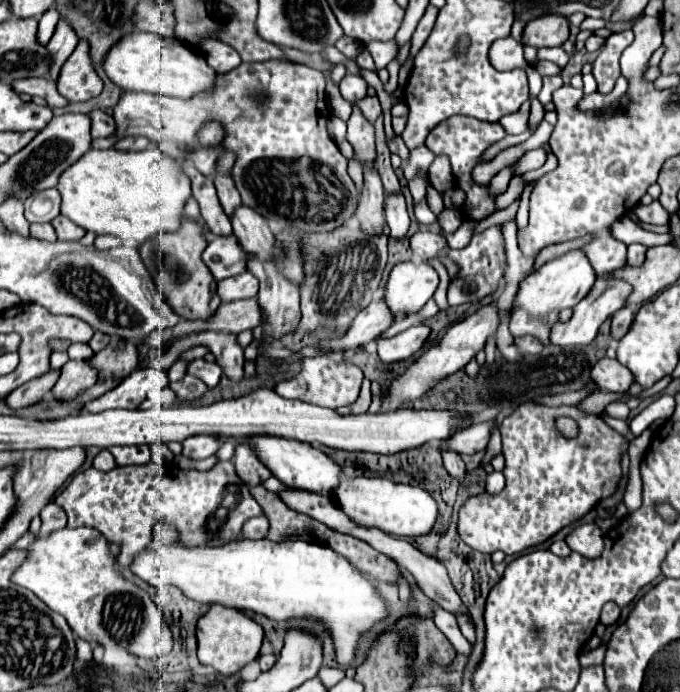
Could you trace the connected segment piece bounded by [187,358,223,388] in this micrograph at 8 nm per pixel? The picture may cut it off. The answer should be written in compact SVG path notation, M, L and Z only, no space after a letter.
M197 358L193 362L189 362L189 368L187 368L189 374L201 378L209 388L215 388L221 380L221 368L215 364L215 362L205 362L203 358Z

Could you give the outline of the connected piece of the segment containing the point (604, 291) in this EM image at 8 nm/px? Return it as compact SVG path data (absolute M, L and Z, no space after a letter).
M597 278L593 288L589 290L589 294L573 306L573 316L569 322L559 322L553 326L551 332L551 344L557 346L585 346L589 344L595 336L599 326L605 322L605 318L609 318L613 312L621 310L621 306L625 306L625 296L629 296L629 284L625 284L623 280L601 280Z

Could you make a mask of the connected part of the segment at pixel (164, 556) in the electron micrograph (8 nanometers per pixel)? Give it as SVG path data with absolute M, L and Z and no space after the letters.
M155 524L153 538L145 552L139 552L129 570L145 580L147 584L159 586L175 586L187 598L201 602L201 604L223 604L237 610L253 610L257 614L265 614L277 622L289 618L317 618L323 620L333 634L335 648L337 648L337 664L349 666L353 660L353 652L359 644L359 638L367 628L371 628L377 620L387 616L385 602L377 594L373 582L363 576L345 556L339 556L331 548L323 544L303 542L303 540L285 540L285 542L271 542L271 540L237 540L221 546L185 546L179 540L179 532L171 524Z

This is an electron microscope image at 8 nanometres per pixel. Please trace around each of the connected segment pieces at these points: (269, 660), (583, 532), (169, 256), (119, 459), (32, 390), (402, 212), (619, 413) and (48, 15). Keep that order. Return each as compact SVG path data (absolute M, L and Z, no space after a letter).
M265 642L263 650L261 650L261 654L259 654L259 666L261 666L261 670L263 670L263 672L267 672L269 668L273 668L275 660L277 660L277 658L275 658L275 654L273 654L271 646Z
M583 524L575 528L565 542L573 552L585 558L597 558L603 552L603 532L597 524Z
M187 216L181 218L179 232L159 232L151 240L139 246L139 256L143 264L149 268L157 290L165 296L167 304L177 312L181 318L187 320L207 320L215 314L217 306L221 304L217 296L217 282L213 274L205 266L201 254L207 246L207 226L203 222L191 220Z
M148 445L141 446L112 446L109 451L113 454L118 466L146 464L151 460Z
M49 370L45 372L45 376L37 376L25 384L21 384L21 388L15 388L9 396L7 396L7 404L17 410L17 408L23 408L23 406L31 406L35 404L37 400L41 400L47 392L53 390L53 386L57 384L59 380L59 374L61 370Z
M403 194L397 196L387 196L385 198L385 220L389 226L389 236L401 238L407 234L409 228L409 214L405 208L405 198Z
M613 402L613 404L609 404L609 406L605 408L605 414L611 416L611 418L621 418L621 420L625 420L625 418L629 416L629 408L627 408L625 402Z
M49 8L41 20L39 20L39 28L37 28L37 44L47 44L55 32L55 26L59 22L59 14L55 12L55 8Z

